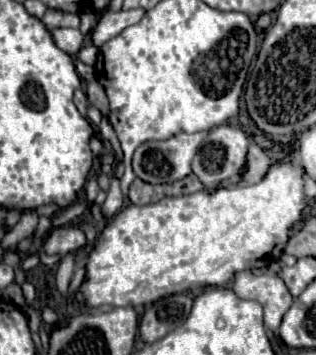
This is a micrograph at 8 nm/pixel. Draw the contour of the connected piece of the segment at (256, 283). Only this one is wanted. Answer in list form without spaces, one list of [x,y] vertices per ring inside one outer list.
[[[249,270],[237,272],[233,282],[233,292],[239,298],[255,300],[265,310],[265,326],[277,330],[285,312],[289,310],[293,298],[285,282],[277,274],[253,274]]]

